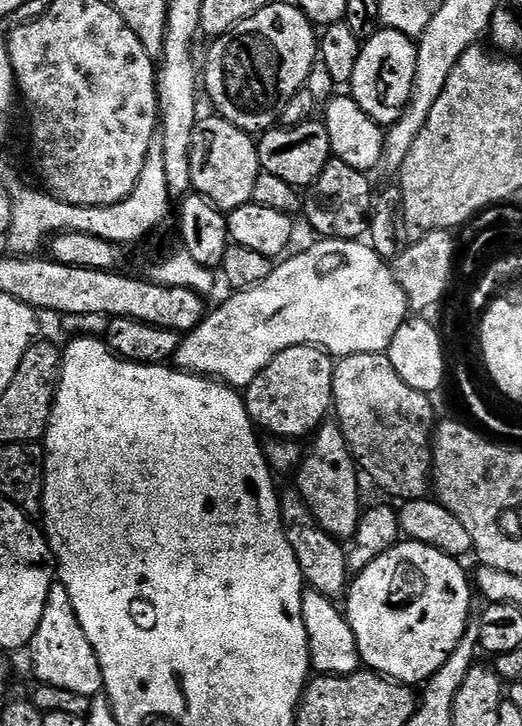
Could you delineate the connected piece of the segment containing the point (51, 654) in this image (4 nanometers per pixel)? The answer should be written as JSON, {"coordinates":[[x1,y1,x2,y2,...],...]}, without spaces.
{"coordinates":[[53,583,46,598,46,610,42,610,42,622,38,622,38,630,30,645,31,652,32,668,39,683,59,686,62,690,70,690,70,694,82,694,89,698,104,691,98,654,94,654,90,638,86,638,86,630,82,630,78,614,74,614,74,602,70,602,70,594,64,584]]}

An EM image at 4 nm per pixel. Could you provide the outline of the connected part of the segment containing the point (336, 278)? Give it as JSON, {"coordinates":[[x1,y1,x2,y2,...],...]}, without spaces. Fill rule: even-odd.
{"coordinates":[[323,238,315,242,305,252,281,259,266,282,233,291,229,300,222,301,213,312,211,309,204,321,181,339,174,357,175,367,244,390,282,350,290,350,290,346,319,344,336,358,367,352,387,353,394,334,398,334,398,326,410,316,408,299,389,261,379,256,368,242]]}

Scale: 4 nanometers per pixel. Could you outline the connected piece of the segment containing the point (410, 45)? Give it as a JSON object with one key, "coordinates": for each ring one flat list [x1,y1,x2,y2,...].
{"coordinates":[[396,26,381,27,372,37,361,43,358,63,354,65,350,95,358,102,358,106,362,106,362,110,366,110,366,114,370,114,370,118,374,118,374,122,382,126,391,126,394,122,398,122,398,118,402,118,414,90,414,78,418,66,417,41,413,37,411,40,404,32,407,31]]}

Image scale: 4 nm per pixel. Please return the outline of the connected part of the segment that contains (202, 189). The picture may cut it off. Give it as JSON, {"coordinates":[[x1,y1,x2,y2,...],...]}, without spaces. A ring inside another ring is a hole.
{"coordinates":[[211,114,197,119,194,126,194,142,190,142,190,182,192,192,205,196,214,207,227,214,238,206,252,203,254,186,260,177,258,146,253,133,243,132,225,116]]}

